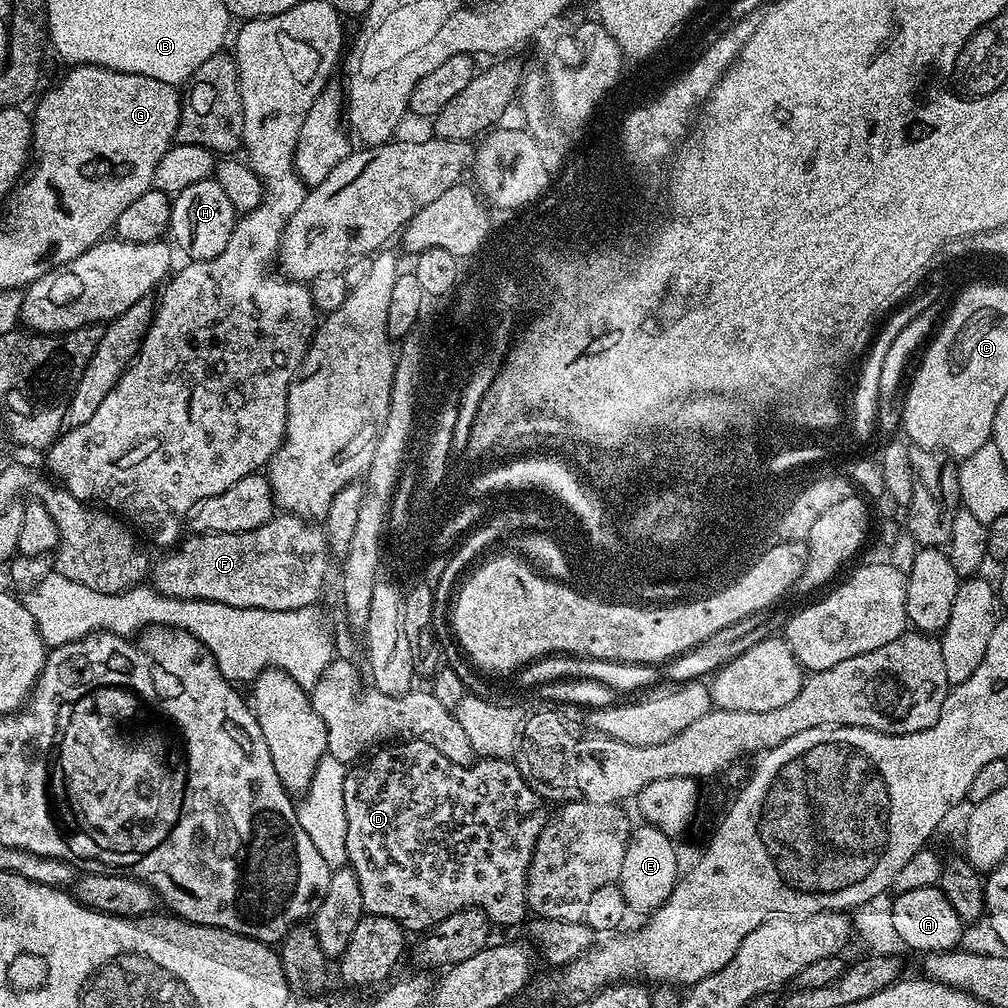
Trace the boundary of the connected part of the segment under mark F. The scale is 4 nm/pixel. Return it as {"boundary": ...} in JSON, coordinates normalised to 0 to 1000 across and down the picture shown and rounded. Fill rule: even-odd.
{"boundary":[[[289,510],[271,511],[266,519],[252,526],[232,530],[190,530],[188,533],[171,546],[176,548],[150,561],[150,582],[162,591],[207,595],[233,603],[297,607],[309,604],[310,598],[320,589],[331,557],[330,549],[325,547],[325,534],[320,523]]]}

